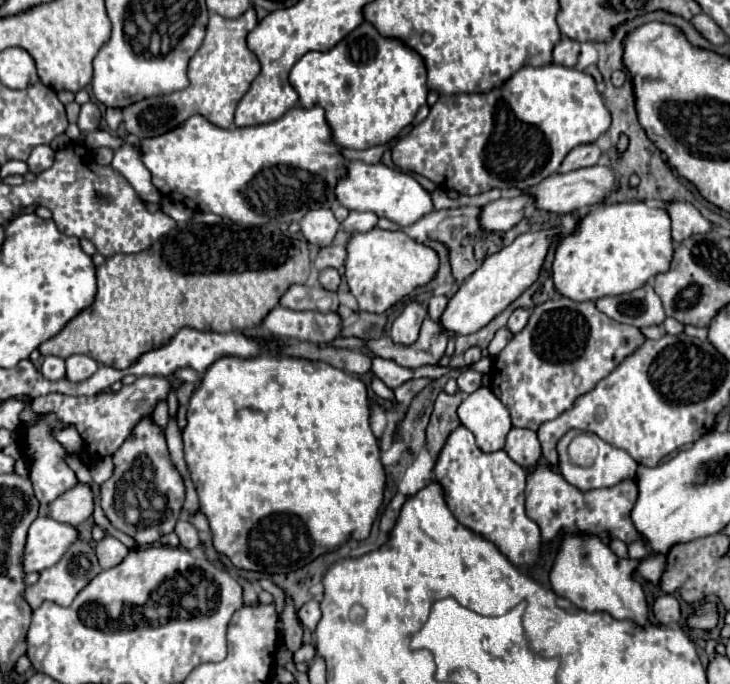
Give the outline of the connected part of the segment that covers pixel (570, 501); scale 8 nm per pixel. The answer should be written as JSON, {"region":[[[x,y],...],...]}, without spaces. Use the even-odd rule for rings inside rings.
{"region":[[[537,466],[527,476],[525,498],[527,498],[525,502],[527,514],[539,524],[543,542],[549,542],[555,536],[573,532],[573,530],[587,532],[587,534],[599,534],[605,544],[609,544],[607,534],[613,534],[625,544],[641,538],[629,518],[629,512],[637,500],[637,484],[633,480],[625,480],[613,488],[581,492],[575,486],[571,486],[559,472],[551,470],[549,466]]]}

